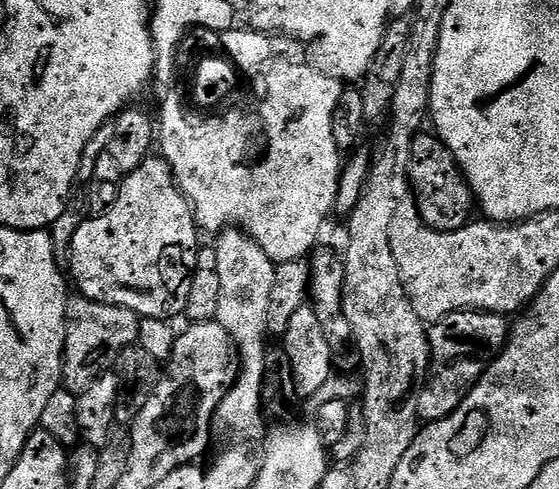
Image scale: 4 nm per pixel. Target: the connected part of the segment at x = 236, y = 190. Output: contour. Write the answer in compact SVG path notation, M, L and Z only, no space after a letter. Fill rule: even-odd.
M231 28L221 33L220 40L222 40L222 46L227 53L224 54L229 58L229 61L243 77L245 75L248 78L252 88L252 102L232 109L224 117L202 117L194 116L192 113L187 112L184 107L179 106L176 99L168 98L162 106L160 120L158 116L158 148L162 153L162 159L172 167L172 176L176 179L177 186L180 187L189 204L191 204L199 227L203 231L205 228L206 231L216 234L223 229L235 226L249 234L252 240L276 264L290 262L291 260L303 260L317 247L318 241L316 239L319 238L320 231L323 230L324 223L328 220L328 215L333 215L336 206L336 195L338 194L340 173L342 171L342 153L339 146L334 142L334 132L331 129L331 123L333 121L334 109L338 104L338 98L341 97L344 86L341 81L324 79L319 72L311 69L305 61L303 48L296 41L255 30L247 30L248 32L246 32L238 29Z

